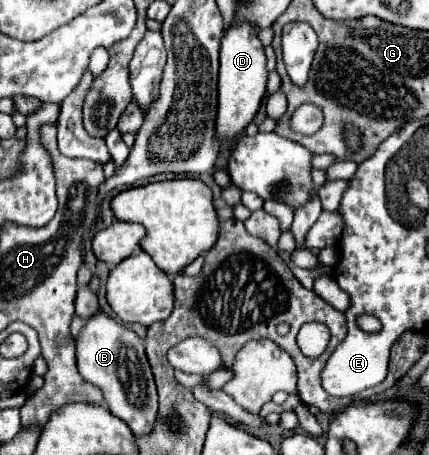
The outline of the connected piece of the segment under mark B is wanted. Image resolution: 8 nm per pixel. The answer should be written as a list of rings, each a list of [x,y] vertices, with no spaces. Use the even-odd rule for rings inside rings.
[[[101,312],[91,316],[77,338],[77,368],[87,382],[101,388],[109,412],[121,418],[131,428],[135,438],[153,432],[159,410],[157,388],[149,362],[145,358],[143,342],[133,330],[117,324]],[[121,372],[127,374],[127,382],[123,382]]]

